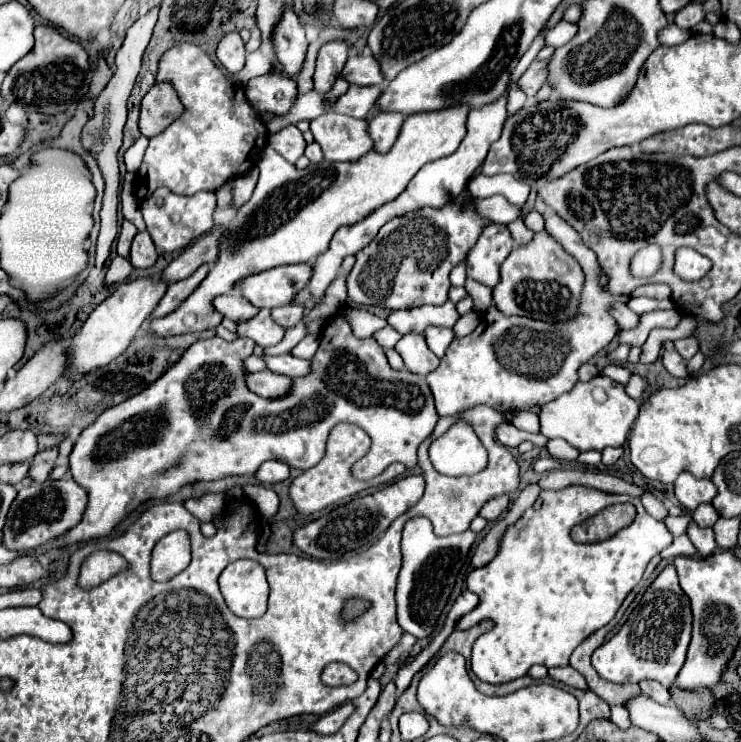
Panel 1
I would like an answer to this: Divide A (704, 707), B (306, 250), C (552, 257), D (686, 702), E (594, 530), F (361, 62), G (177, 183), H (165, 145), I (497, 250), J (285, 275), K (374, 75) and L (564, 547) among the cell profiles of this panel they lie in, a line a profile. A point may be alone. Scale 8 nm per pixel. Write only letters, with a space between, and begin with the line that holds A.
A D
B
C
E
F K
G H
I
J
L

